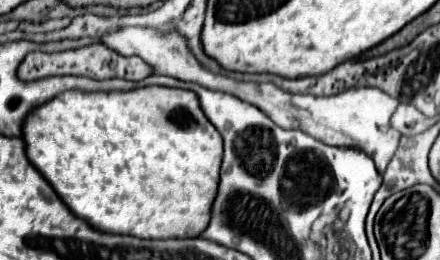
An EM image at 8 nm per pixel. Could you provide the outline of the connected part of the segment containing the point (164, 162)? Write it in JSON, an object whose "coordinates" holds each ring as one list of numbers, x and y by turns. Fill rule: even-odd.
{"coordinates":[[146,86,134,90,112,90,112,92,84,92,84,90,66,90,56,98,44,102,44,106,36,106,28,112,22,124,22,140,26,144,26,156,30,164,48,180,48,184,56,190,60,200,70,208,70,212,82,220,86,220,92,228,106,234,122,234,136,236,144,240,166,240,166,238,194,238,208,224,208,210,212,206,212,198,216,198,220,162,222,162,222,138,218,130,210,124,204,112,198,106,198,96,192,90,166,88,166,86]]}

